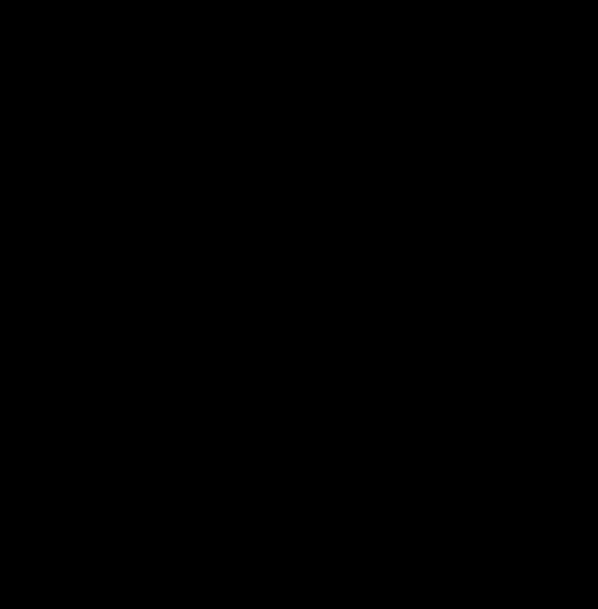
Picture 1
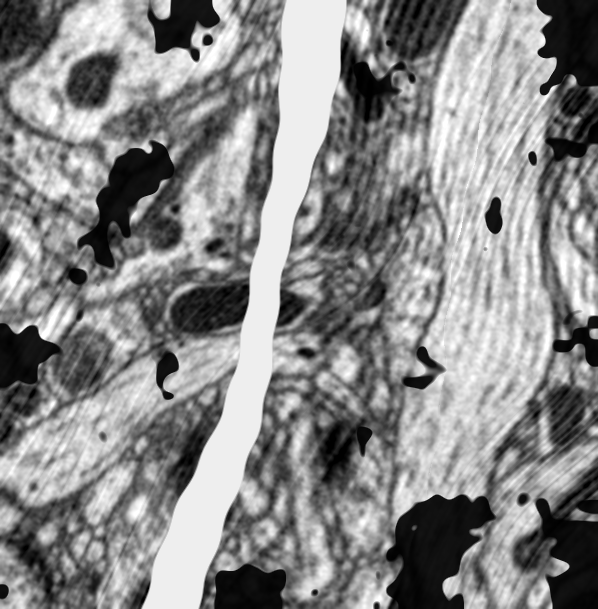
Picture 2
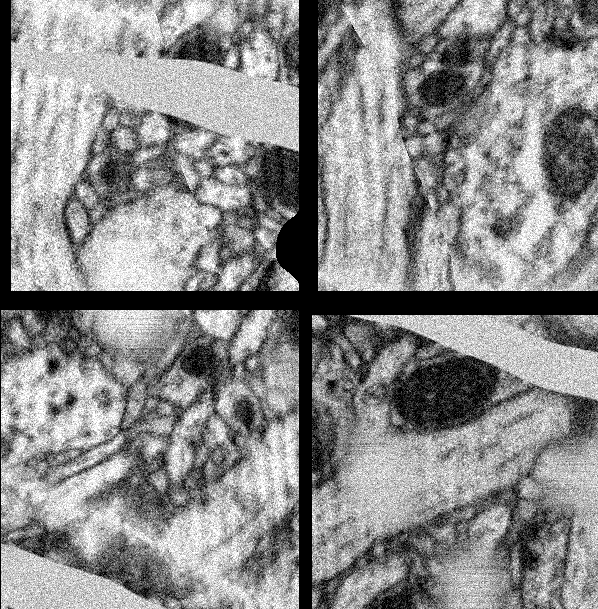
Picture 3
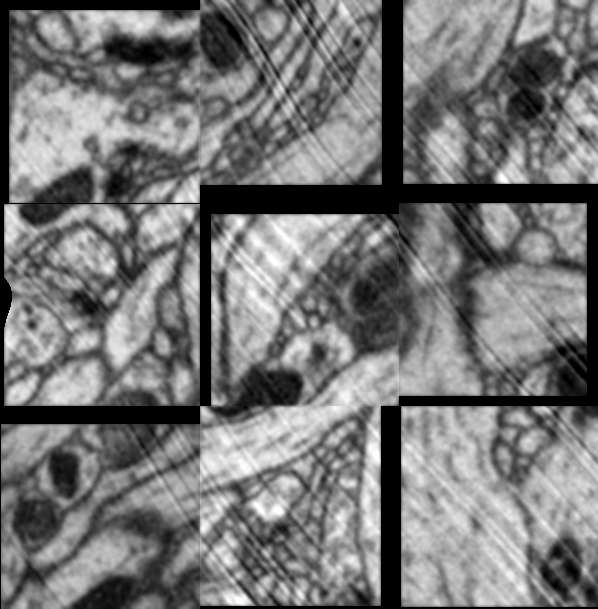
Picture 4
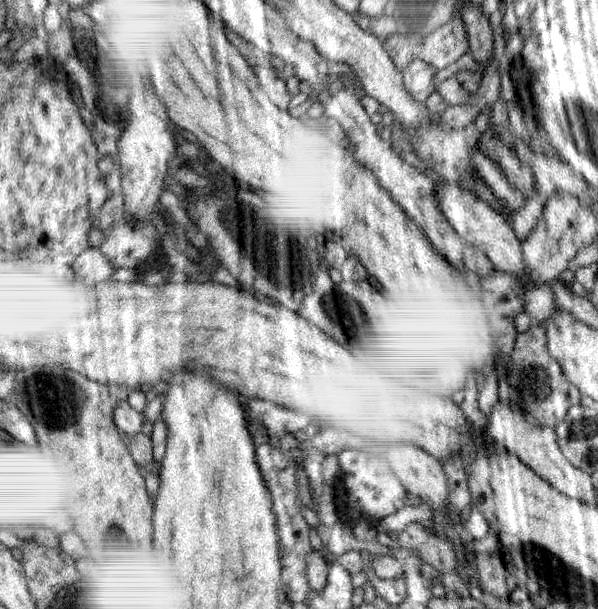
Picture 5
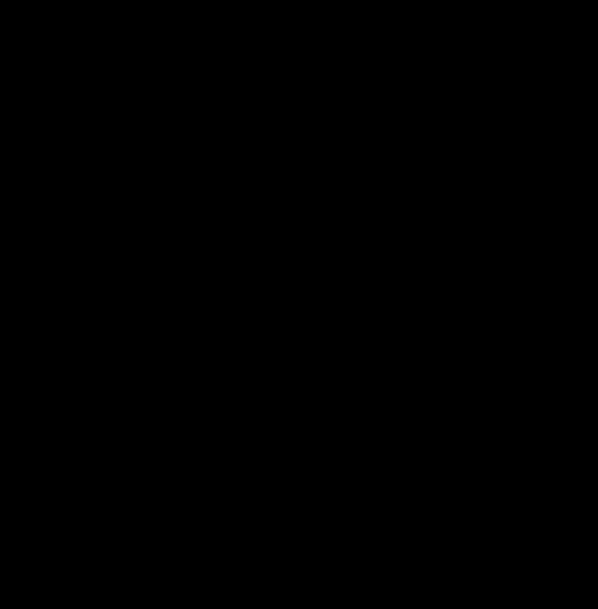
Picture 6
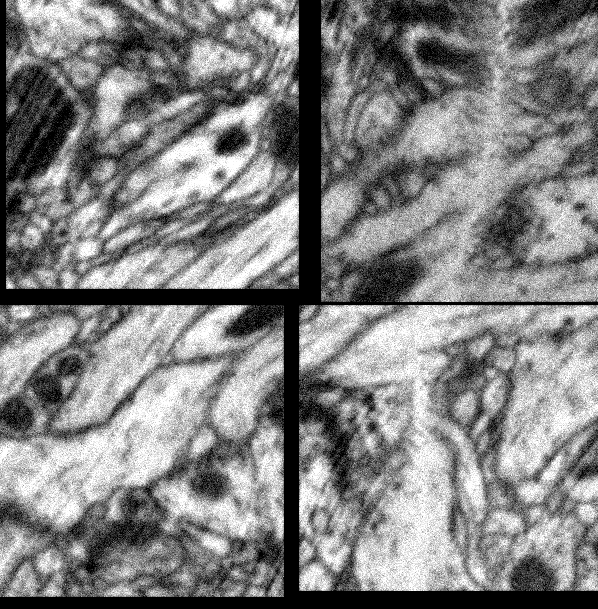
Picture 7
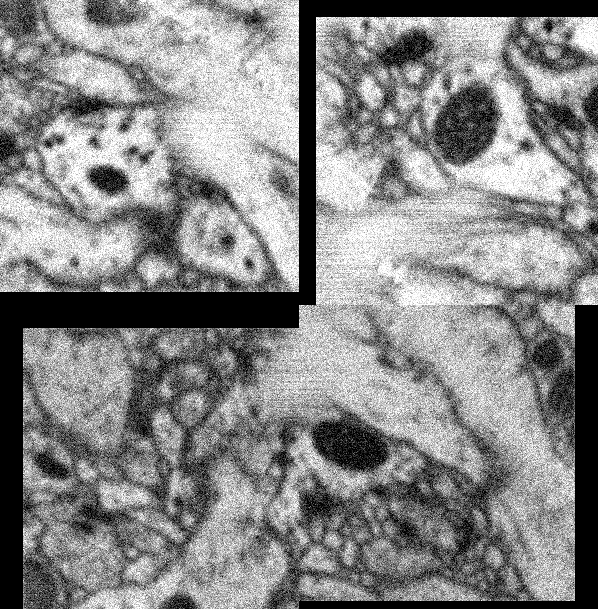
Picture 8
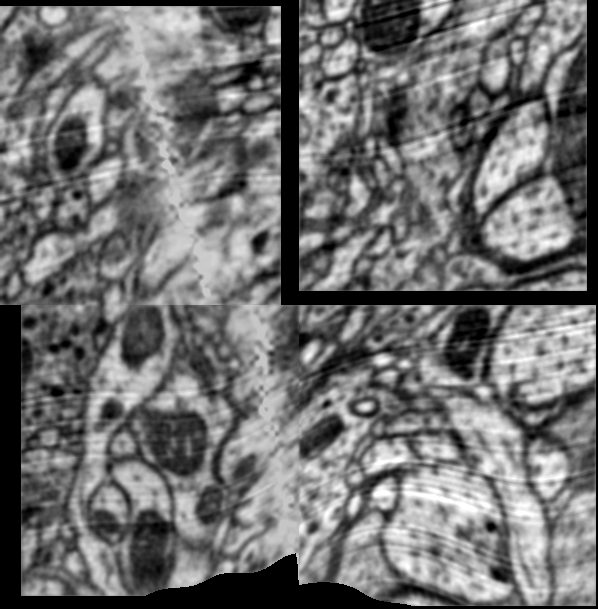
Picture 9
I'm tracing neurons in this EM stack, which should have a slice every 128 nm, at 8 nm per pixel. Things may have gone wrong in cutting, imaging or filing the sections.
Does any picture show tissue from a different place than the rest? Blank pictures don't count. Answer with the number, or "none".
9

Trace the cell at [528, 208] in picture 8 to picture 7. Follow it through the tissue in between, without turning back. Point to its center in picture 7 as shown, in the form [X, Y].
[136, 234]

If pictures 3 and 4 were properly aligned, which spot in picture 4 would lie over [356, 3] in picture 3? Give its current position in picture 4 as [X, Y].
[429, 33]

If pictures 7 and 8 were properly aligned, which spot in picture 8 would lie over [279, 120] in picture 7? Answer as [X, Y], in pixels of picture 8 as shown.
[413, 126]

